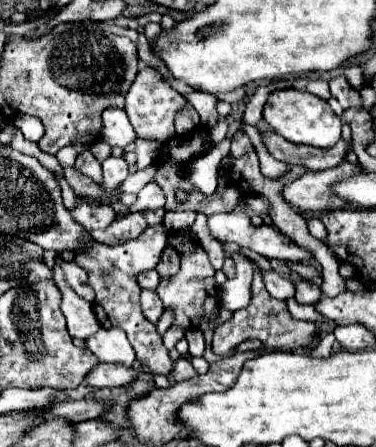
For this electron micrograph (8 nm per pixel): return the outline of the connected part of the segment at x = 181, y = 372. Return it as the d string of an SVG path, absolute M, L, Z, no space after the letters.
M178 359L178 361L174 363L174 369L172 369L170 375L172 375L174 381L186 381L186 379L194 377L196 371L194 371L194 367L190 365L190 361L186 361L186 359Z

